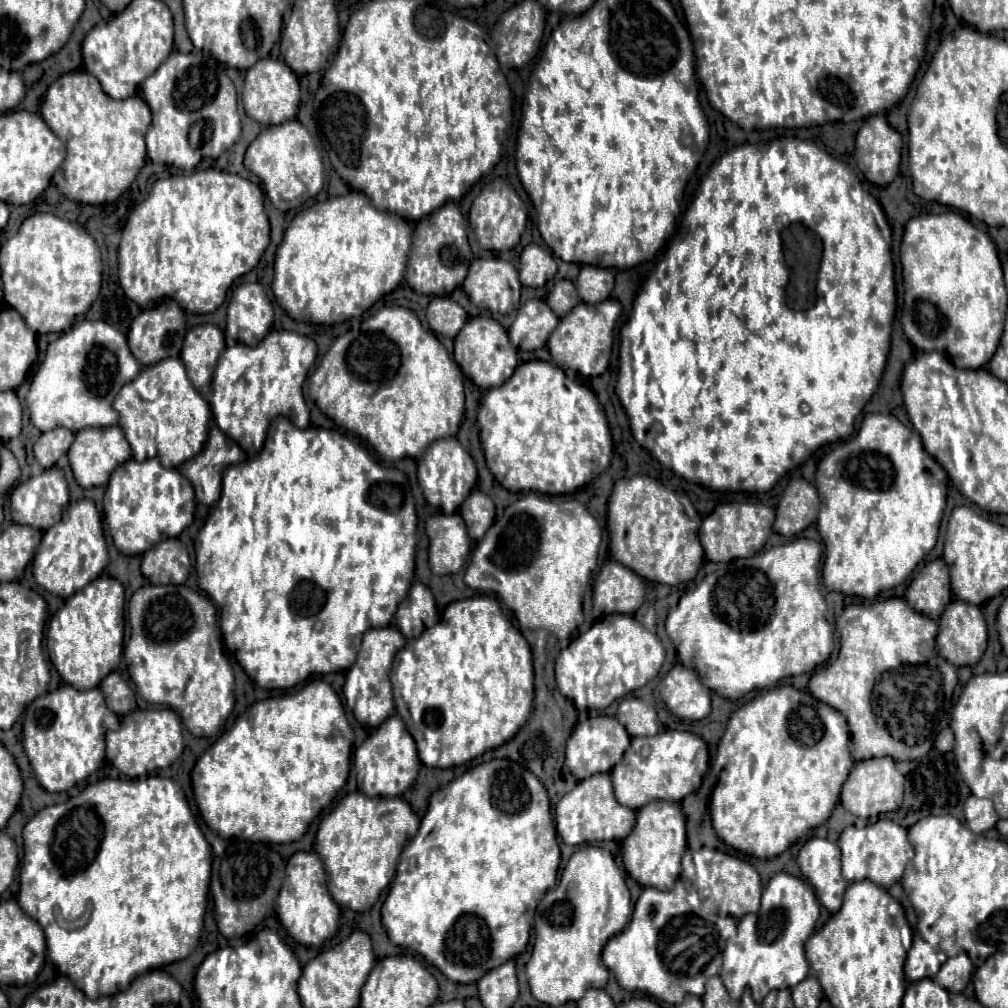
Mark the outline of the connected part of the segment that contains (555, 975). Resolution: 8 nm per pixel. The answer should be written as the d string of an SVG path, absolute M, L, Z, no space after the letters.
M589 845L573 853L573 857L569 859L563 871L561 883L555 889L547 891L547 895L543 897L535 913L535 945L533 945L533 955L527 963L527 979L529 979L533 997L541 1003L559 1007L567 1001L579 1001L585 989L591 989L591 987L603 989L609 979L609 969L601 961L601 951L613 935L625 929L632 915L632 909L625 874L621 873L618 865L615 865L609 851Z

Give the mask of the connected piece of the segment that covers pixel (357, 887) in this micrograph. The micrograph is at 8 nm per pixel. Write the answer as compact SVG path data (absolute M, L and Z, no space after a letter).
M351 793L339 801L321 821L315 835L315 851L325 863L331 897L341 907L367 911L395 877L399 855L411 839L413 829L419 829L419 817L401 797L365 797L363 793Z

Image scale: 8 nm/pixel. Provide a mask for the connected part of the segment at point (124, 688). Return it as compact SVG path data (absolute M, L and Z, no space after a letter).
M111 673L109 677L105 677L105 681L101 681L99 689L105 695L107 707L111 711L115 711L117 715L127 715L133 709L137 709L135 691L127 685L127 681L119 673Z

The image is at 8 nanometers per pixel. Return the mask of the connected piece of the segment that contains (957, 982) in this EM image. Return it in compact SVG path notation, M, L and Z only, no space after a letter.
M959 953L955 957L949 957L941 965L941 971L937 973L935 981L951 993L961 993L971 979L971 971L973 971L973 965L967 953Z

